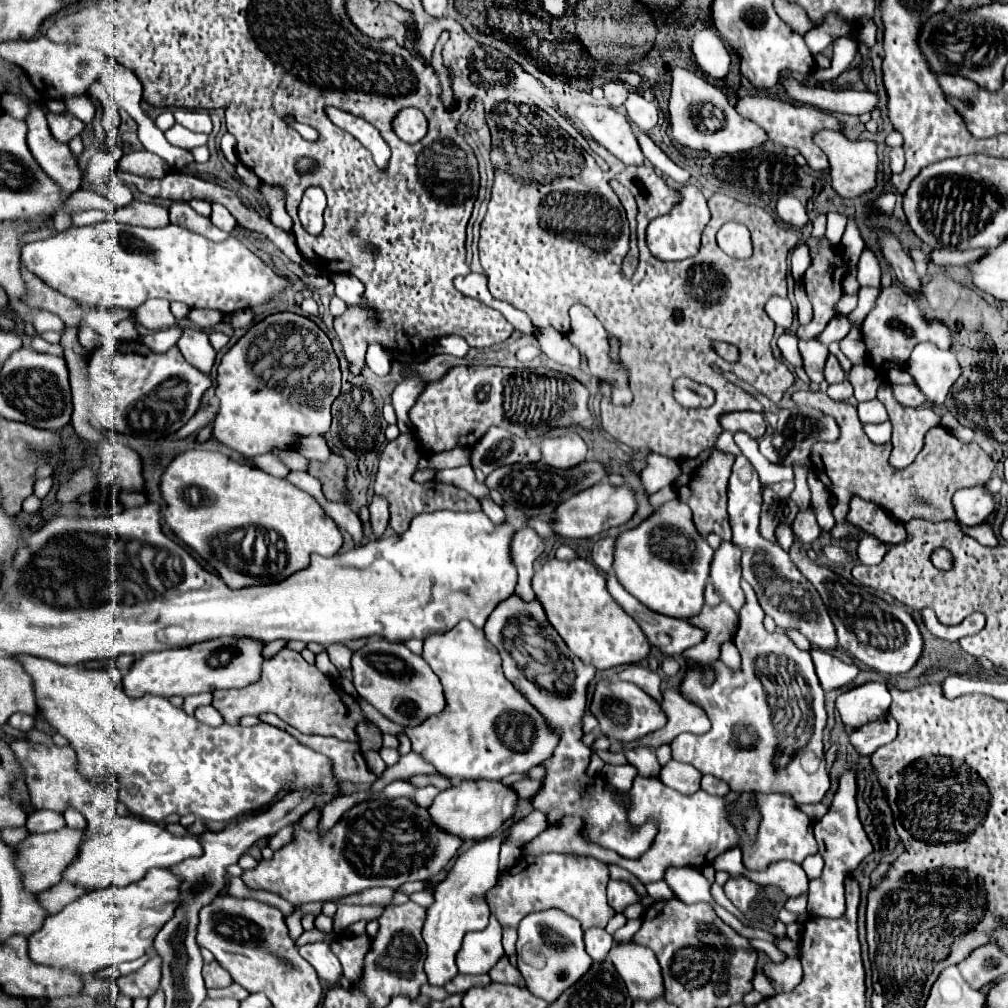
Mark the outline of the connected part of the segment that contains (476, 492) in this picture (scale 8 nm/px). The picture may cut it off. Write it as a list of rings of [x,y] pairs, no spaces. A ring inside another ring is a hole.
[[[470,465],[437,471],[435,479],[441,481],[441,483],[445,481],[447,484],[455,485],[455,487],[467,491],[477,499],[488,496],[490,493],[485,483],[477,482],[473,468]]]

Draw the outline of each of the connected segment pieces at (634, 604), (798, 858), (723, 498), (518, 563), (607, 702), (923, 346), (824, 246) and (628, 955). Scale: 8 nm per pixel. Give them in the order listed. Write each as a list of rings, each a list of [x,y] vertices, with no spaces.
[[[615,575],[607,577],[607,589],[613,595],[613,599],[617,599],[623,605],[623,609],[639,623],[649,643],[657,647],[663,655],[683,655],[685,649],[697,645],[703,639],[703,631],[689,625],[685,619],[667,617],[657,611],[651,611],[649,607],[643,607],[639,599],[623,591]]]
[[[757,793],[757,805],[761,813],[757,839],[755,843],[749,843],[749,839],[743,837],[743,865],[749,871],[767,869],[771,863],[781,861],[781,859],[791,859],[795,863],[801,863],[807,855],[817,853],[817,841],[813,837],[813,823],[805,813],[797,809],[795,799],[777,797],[777,793],[771,793],[771,795]]]
[[[713,447],[702,451],[694,459],[681,461],[681,475],[675,479],[677,499],[691,507],[693,523],[703,537],[715,533],[723,541],[731,539],[731,525],[727,513],[727,481],[729,481],[731,465],[733,465],[733,455],[727,455],[725,451],[717,451]]]
[[[529,527],[519,529],[511,539],[511,559],[513,559],[517,575],[519,575],[515,593],[521,599],[527,599],[527,601],[535,599],[533,589],[531,589],[531,577],[535,573],[533,563],[543,551],[545,551],[545,545],[543,545],[541,537]]]
[[[625,681],[597,683],[597,689],[591,701],[591,711],[599,719],[601,733],[611,741],[635,741],[647,733],[661,729],[667,723],[667,717],[663,715],[659,703],[653,697],[649,697],[645,691],[641,691],[637,685],[631,685]]]
[[[919,343],[907,365],[907,373],[915,379],[931,405],[943,405],[951,385],[961,375],[961,365],[951,351],[941,351],[933,343]]]
[[[809,237],[807,241],[807,247],[809,247],[809,255],[811,255],[811,263],[805,271],[805,277],[803,277],[803,285],[805,285],[805,291],[807,291],[807,297],[813,305],[813,319],[809,325],[805,325],[803,329],[805,331],[797,331],[797,337],[799,339],[813,339],[817,337],[825,325],[835,317],[835,303],[839,303],[841,295],[843,295],[843,287],[841,287],[841,281],[847,273],[847,263],[843,261],[843,255],[837,251],[837,247],[827,239],[827,237]]]
[[[633,941],[613,943],[609,959],[633,999],[651,1001],[663,995],[661,967],[651,949],[639,947]]]

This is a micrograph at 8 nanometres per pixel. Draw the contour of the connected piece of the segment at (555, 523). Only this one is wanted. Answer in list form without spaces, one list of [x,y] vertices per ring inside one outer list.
[[[607,481],[597,483],[595,487],[583,489],[581,493],[575,493],[571,499],[559,503],[555,509],[555,519],[551,521],[551,529],[557,537],[567,539],[587,539],[595,537],[603,531],[609,531],[611,527],[619,527],[631,519],[631,515],[637,509],[637,501],[633,497],[633,491],[627,485],[613,487]]]

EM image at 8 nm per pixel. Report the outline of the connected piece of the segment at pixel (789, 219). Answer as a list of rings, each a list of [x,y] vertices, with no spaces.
[[[785,195],[777,201],[777,215],[787,223],[791,225],[793,229],[801,229],[807,225],[809,217],[807,217],[807,211],[805,207],[791,195]]]

